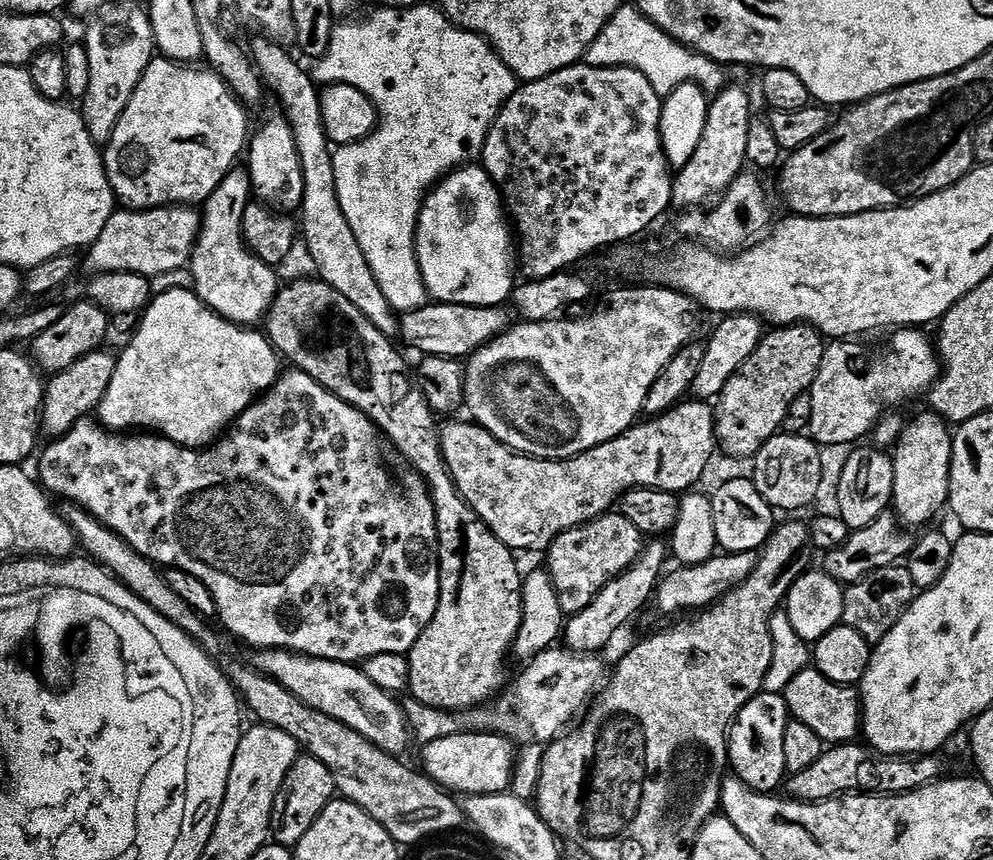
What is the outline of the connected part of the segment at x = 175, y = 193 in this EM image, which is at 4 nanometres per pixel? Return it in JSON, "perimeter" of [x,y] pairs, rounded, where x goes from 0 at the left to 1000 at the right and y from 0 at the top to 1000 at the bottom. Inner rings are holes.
{"perimeter":[[[155,67],[151,71],[143,86],[143,91],[136,94],[135,101],[137,101],[137,103],[131,107],[129,112],[127,128],[123,133],[123,137],[119,137],[119,147],[115,147],[115,156],[103,177],[105,197],[109,200],[109,210],[113,217],[113,222],[117,224],[118,234],[129,244],[204,238],[205,234],[211,230],[211,226],[216,226],[220,212],[224,212],[224,207],[228,207],[228,202],[239,194],[239,192],[243,190],[244,183],[247,180],[248,173],[252,166],[250,135],[246,131],[249,130],[247,122],[243,121],[240,113],[231,105],[230,98],[226,92],[223,91],[219,84],[215,84],[212,79],[208,77],[190,77],[164,67]]]}

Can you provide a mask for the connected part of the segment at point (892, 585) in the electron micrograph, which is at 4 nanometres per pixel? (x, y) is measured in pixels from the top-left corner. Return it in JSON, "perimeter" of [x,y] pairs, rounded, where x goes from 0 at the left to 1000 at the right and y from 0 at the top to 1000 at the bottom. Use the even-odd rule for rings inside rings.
{"perimeter":[[[909,655],[897,656],[888,663],[880,663],[874,670],[869,670],[863,679],[856,679],[850,684],[850,720],[848,723],[864,733],[868,742],[872,742],[875,749],[881,751],[888,742],[892,742],[892,737],[896,737],[896,733],[900,733],[908,714],[912,714],[914,706],[922,699],[923,692],[924,685],[920,672],[916,672],[916,663]]]}

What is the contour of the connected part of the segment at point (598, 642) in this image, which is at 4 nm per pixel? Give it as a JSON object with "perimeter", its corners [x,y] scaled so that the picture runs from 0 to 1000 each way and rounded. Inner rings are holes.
{"perimeter":[[[657,630],[646,642],[644,651],[631,660],[625,670],[619,670],[609,684],[596,698],[594,705],[585,712],[573,715],[568,727],[566,744],[575,757],[585,760],[604,760],[607,753],[648,709],[654,706],[661,687],[661,680],[667,673],[670,664],[669,650],[674,650],[675,642],[665,630]],[[666,664],[666,665],[665,665]],[[572,748],[572,749],[571,749]]]}

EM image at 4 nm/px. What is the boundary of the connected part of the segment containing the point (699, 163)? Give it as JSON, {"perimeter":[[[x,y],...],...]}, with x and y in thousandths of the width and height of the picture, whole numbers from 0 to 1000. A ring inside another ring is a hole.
{"perimeter":[[[734,97],[716,113],[711,133],[711,148],[707,151],[707,165],[695,183],[695,188],[680,201],[677,212],[677,242],[697,244],[708,233],[716,234],[728,226],[750,199],[751,165],[755,160],[755,147],[759,138],[757,116],[745,98]],[[717,228],[717,229],[716,229]]]}

